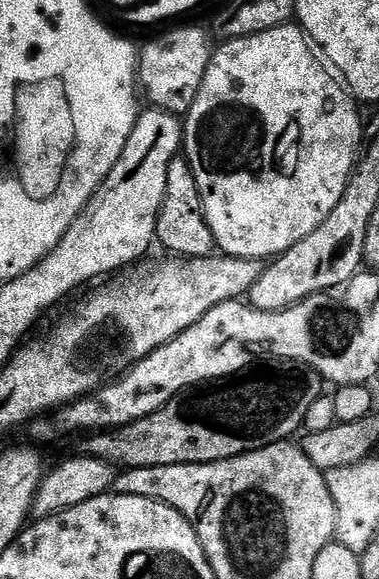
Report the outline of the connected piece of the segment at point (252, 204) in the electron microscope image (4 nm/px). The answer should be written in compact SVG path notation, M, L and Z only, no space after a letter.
M300 26L272 27L254 35L244 35L241 39L222 42L222 44L222 47L218 46L213 52L213 59L206 69L206 75L203 77L195 101L188 111L184 112L183 151L193 170L193 176L201 194L201 209L205 212L205 220L215 237L218 248L224 254L234 255L237 259L269 261L284 251L291 250L296 243L303 241L303 237L315 233L315 229L319 229L319 225L327 221L331 209L339 205L339 197L343 197L343 189L347 189L347 181L351 177L359 158L359 148L362 146L361 115L357 112L358 104L351 98L350 92L334 78L330 68L319 58L318 52L311 46L310 40Z

